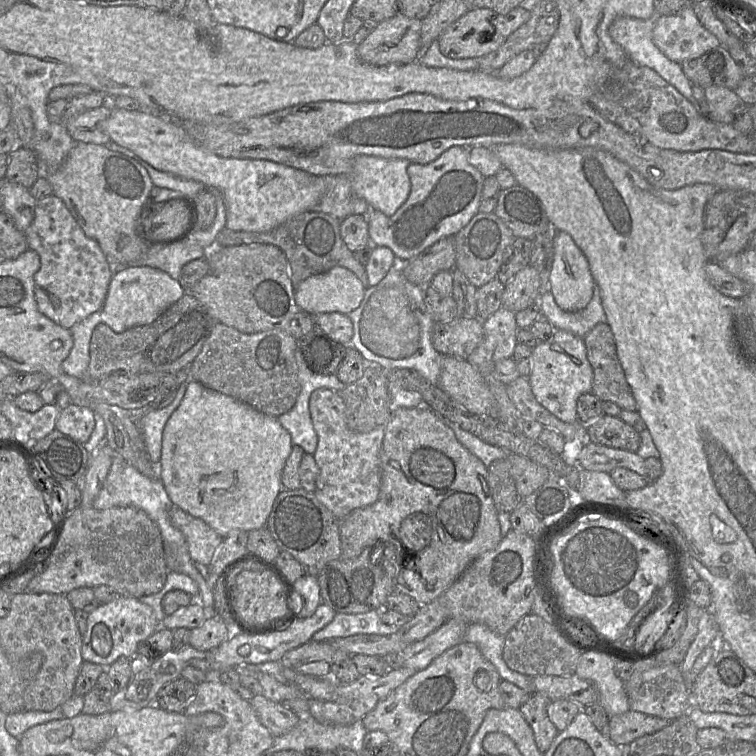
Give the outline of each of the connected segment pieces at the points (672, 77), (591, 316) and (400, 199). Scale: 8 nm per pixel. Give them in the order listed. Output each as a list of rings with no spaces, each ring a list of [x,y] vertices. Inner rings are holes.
[[[657,13],[648,19],[620,16],[611,23],[608,31],[611,38],[623,48],[630,60],[656,71],[664,80],[674,86],[696,108],[698,101],[692,95],[692,84],[683,72],[681,64],[666,57],[653,42],[652,32],[656,19],[659,16],[661,15],[658,15]]]
[[[596,285],[590,302],[582,310],[576,312],[562,310],[550,291],[541,294],[537,305],[555,329],[568,331],[582,339],[597,324],[606,323],[600,291]]]
[[[356,156],[349,175],[352,193],[364,199],[370,209],[378,210],[386,216],[393,215],[407,200],[411,190],[411,182],[407,174],[409,164],[410,161],[407,159]]]

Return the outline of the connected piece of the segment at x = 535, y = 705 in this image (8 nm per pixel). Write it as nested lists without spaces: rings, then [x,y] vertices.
[[[533,693],[519,708],[522,716],[533,730],[536,745],[541,753],[546,753],[559,731],[548,716],[551,700],[546,696]]]

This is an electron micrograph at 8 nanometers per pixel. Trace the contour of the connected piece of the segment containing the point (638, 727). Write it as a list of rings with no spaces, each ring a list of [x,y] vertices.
[[[630,710],[610,718],[606,736],[618,746],[630,745],[634,740],[653,734],[669,723],[665,719]]]

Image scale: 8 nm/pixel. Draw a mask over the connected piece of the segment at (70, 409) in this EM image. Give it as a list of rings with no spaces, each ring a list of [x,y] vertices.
[[[72,403],[64,409],[60,409],[55,424],[55,430],[82,444],[89,440],[94,428],[94,412],[87,407]]]

